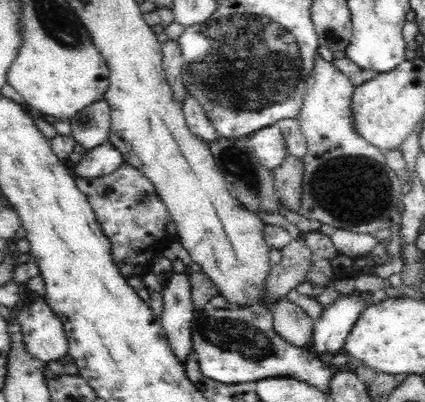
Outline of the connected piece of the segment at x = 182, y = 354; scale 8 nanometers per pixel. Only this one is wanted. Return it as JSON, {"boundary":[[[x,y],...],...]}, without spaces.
{"boundary":[[[186,270],[171,274],[168,284],[161,290],[164,309],[159,317],[171,351],[183,364],[192,353],[193,338],[191,338],[190,326],[197,312],[191,300],[189,273],[190,271]]]}

